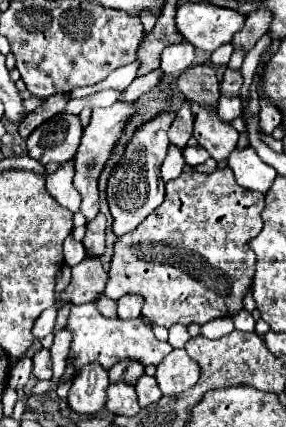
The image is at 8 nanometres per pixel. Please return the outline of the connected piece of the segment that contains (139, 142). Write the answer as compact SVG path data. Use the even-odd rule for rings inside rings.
M164 111L164 113L158 113L154 119L146 121L144 125L140 125L136 129L134 137L126 143L124 157L120 159L118 167L108 177L106 199L108 199L110 213L114 217L112 231L116 237L136 229L138 223L144 221L164 201L164 181L160 177L160 167L162 167L164 157L170 147L166 133L168 133L174 117L176 117L174 111Z

